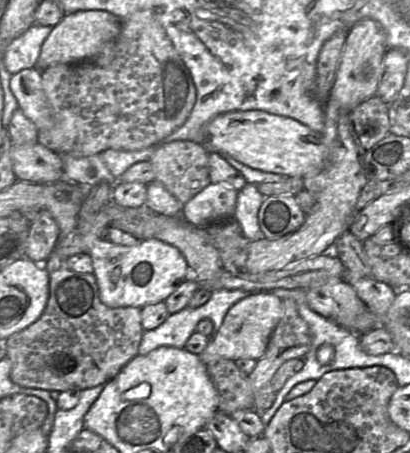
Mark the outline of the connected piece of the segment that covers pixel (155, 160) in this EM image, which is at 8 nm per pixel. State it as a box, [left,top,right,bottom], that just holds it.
[149,140,211,204]

